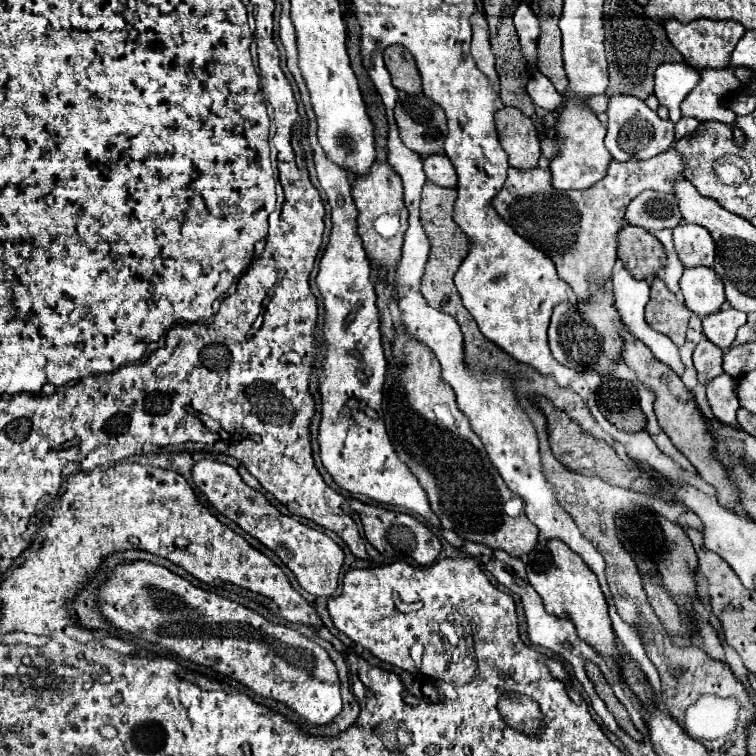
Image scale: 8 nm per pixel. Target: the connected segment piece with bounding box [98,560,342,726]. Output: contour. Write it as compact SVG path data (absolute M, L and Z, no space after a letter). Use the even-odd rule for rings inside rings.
M140 560L118 566L114 574L100 586L98 608L106 616L106 620L116 628L122 628L148 642L160 644L162 648L168 648L186 660L192 660L202 666L210 666L216 672L246 684L256 694L286 704L300 718L304 718L314 726L332 722L342 710L338 672L322 646L308 640L294 628L274 624L246 606L226 600L210 590L192 586L188 580L180 578L178 574L172 574L164 566L156 566L152 562L140 562Z

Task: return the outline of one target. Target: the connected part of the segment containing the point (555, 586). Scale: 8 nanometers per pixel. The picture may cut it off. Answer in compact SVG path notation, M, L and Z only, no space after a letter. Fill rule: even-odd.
M556 538L538 542L538 546L530 552L528 558L530 558L526 564L528 582L534 586L534 590L546 604L544 606L546 612L572 620L576 624L580 638L596 646L596 650L600 650L602 656L608 656L612 662L618 662L620 650L616 644L616 634L612 632L606 600L600 590L596 574L584 564L584 560L576 552L572 552L562 540Z

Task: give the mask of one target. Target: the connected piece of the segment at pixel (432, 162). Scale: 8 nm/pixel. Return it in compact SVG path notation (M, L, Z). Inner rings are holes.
M432 154L424 160L424 172L430 182L436 182L438 186L450 186L454 188L458 178L452 162L444 154Z

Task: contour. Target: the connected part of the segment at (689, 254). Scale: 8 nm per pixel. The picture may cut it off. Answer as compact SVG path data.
M680 224L674 228L674 246L684 268L712 266L716 244L710 232L698 224Z

